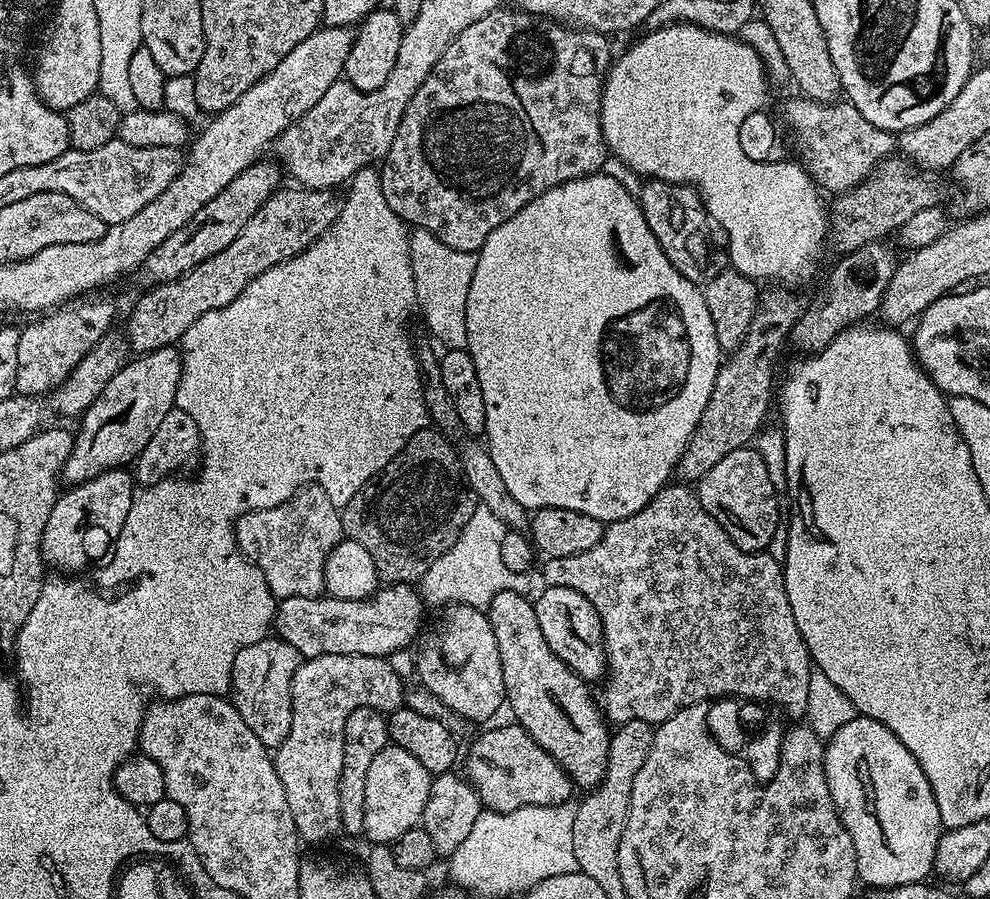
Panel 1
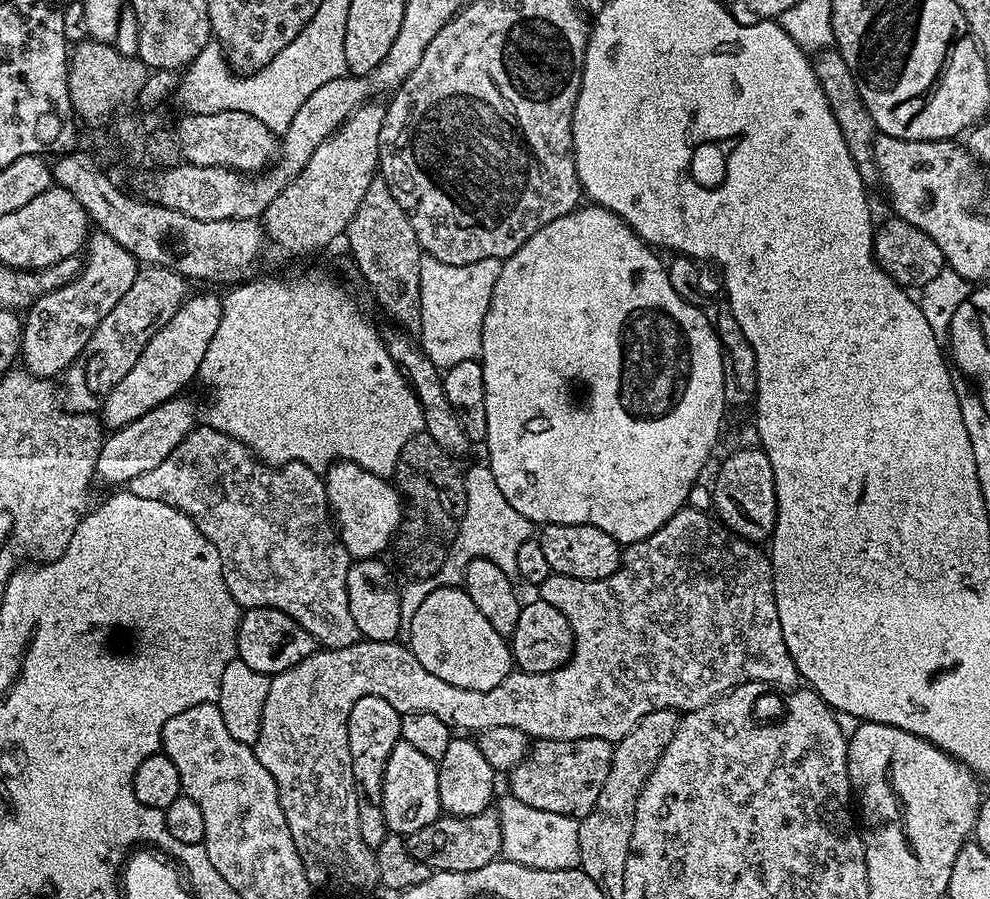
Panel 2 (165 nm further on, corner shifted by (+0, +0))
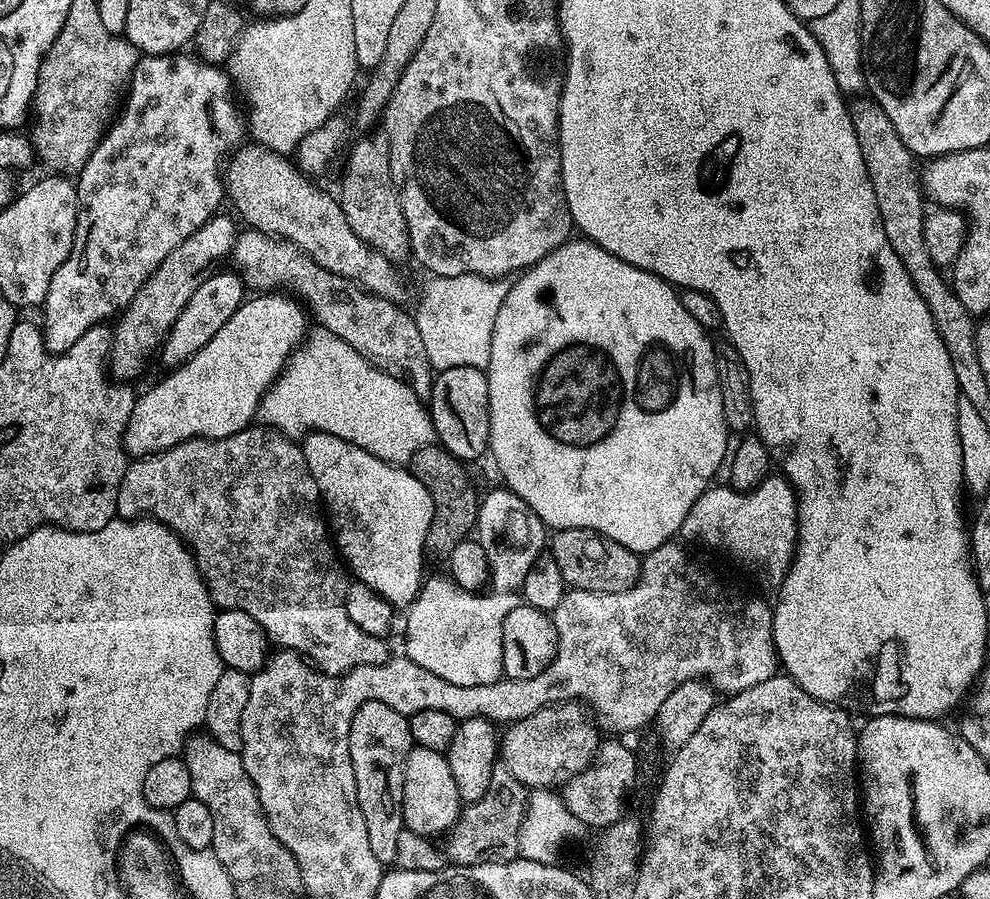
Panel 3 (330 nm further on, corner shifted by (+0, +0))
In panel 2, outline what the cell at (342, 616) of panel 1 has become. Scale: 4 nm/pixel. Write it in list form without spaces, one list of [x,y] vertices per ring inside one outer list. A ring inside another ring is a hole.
[[[246,608],[240,613],[240,625],[236,631],[236,654],[238,659],[246,662],[252,670],[265,672],[269,678],[276,673],[302,662],[302,658],[311,656],[317,651],[318,642],[302,627],[297,620],[290,618],[282,610],[277,608]]]

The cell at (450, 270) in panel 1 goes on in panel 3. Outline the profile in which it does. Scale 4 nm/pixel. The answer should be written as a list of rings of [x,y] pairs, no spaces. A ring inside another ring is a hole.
[[[478,275],[439,276],[430,282],[414,315],[432,368],[438,372],[454,366],[487,369],[494,323],[508,293],[509,283]]]

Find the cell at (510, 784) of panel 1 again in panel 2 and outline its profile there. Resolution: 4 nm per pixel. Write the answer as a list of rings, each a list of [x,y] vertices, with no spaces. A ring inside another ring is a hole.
[[[598,738],[539,739],[529,749],[523,762],[509,772],[509,793],[536,810],[581,820],[597,804],[598,795],[612,765],[613,747],[611,741]]]

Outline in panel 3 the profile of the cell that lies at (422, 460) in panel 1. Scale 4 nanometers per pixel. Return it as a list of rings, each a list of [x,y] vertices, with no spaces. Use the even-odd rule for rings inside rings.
[[[439,443],[427,444],[410,462],[410,471],[426,490],[430,490],[430,498],[434,506],[434,514],[430,522],[430,530],[424,543],[427,555],[447,558],[450,550],[458,546],[458,542],[469,539],[476,527],[476,509],[478,507],[478,491],[468,477],[465,465],[457,456],[452,456]]]

